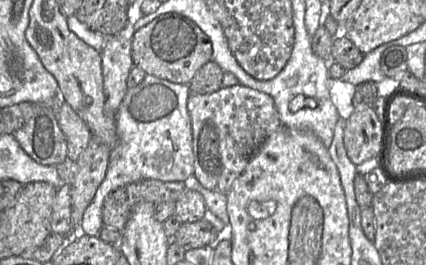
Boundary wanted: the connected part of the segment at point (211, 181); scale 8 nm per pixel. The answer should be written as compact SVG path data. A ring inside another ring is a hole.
M241 84L211 94L191 94L187 109L193 135L194 177L204 188L225 195L265 140L284 127L273 98Z

